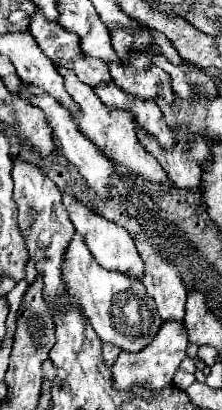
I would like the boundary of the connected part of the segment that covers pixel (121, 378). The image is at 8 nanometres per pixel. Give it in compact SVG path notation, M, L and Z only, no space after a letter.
M163 323L159 333L153 337L153 341L145 349L137 353L129 353L129 351L119 353L117 361L111 365L113 389L133 393L135 387L147 387L159 393L173 379L173 373L179 369L185 357L187 357L187 331L183 323Z

